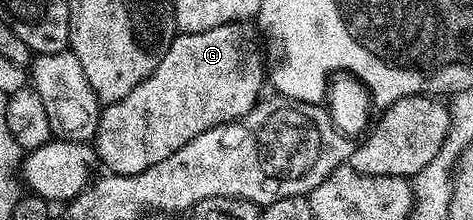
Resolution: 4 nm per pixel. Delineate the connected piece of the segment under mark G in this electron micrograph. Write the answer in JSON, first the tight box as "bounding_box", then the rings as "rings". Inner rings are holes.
{"bounding_box":[94,21,266,175],"rings":[[[235,21],[222,27],[210,27],[210,31],[180,33],[170,43],[170,51],[162,55],[162,63],[158,63],[151,75],[138,83],[126,99],[103,106],[94,138],[95,156],[99,164],[101,161],[108,167],[109,174],[138,175],[186,147],[186,143],[202,135],[202,131],[245,117],[261,100],[263,85],[266,85],[266,57],[255,24]]]}

